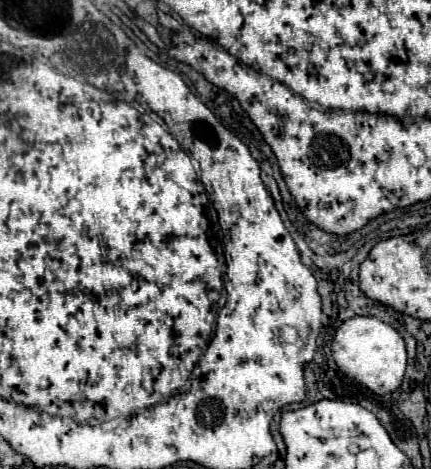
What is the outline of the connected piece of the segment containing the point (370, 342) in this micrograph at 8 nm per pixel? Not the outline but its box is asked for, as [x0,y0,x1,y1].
[331,316,407,396]

